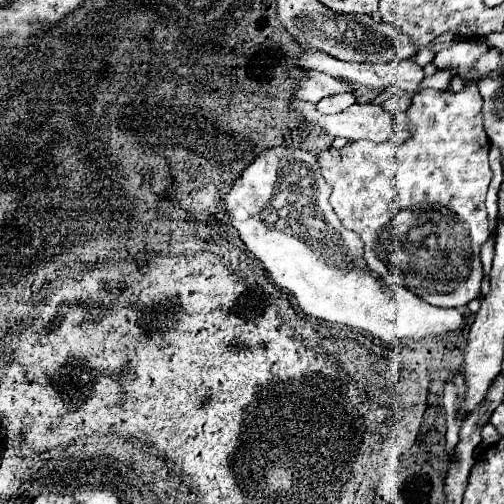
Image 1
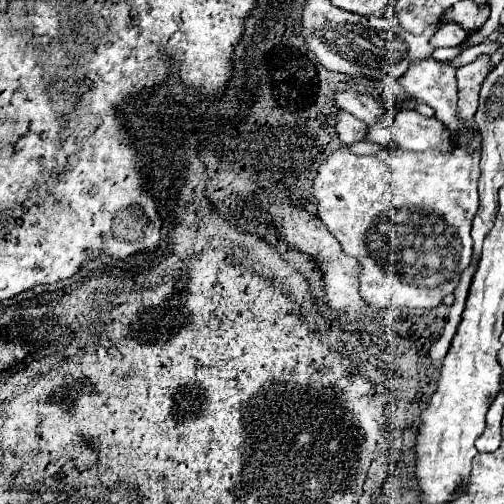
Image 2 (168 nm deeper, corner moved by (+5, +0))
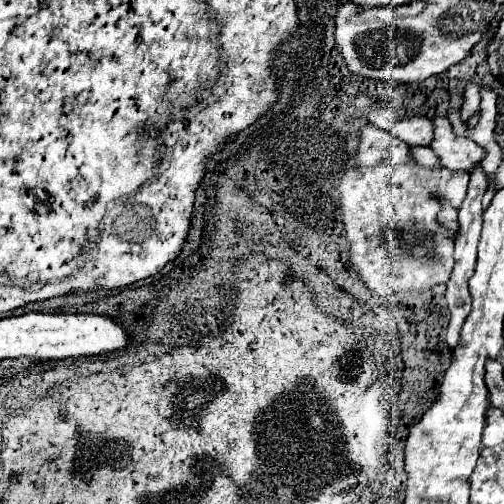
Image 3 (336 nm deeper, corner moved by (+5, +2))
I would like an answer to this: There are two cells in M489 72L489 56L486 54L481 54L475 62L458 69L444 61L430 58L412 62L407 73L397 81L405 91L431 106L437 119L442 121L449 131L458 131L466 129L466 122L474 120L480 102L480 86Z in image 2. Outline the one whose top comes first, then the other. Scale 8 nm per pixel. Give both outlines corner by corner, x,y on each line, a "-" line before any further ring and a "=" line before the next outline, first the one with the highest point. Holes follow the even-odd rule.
481,54
475,62
458,67
458,117
474,120
480,102
480,86
489,74
489,56
=
435,59
419,60
412,62
407,73
398,78
398,84
411,95
418,97
435,110
437,119
442,121
449,131
466,129
466,122
458,117
458,82
456,77
457,67
447,65
444,61

